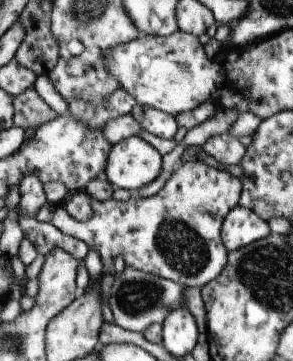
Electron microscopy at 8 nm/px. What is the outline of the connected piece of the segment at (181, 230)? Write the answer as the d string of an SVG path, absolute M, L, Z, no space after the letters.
M190 160L174 167L170 177L154 195L145 198L133 198L126 201L108 199L97 201L89 198L92 209L90 218L85 221L74 220L62 204L53 207L51 224L63 235L81 240L88 250L93 249L102 262L102 272L114 276L118 265L141 270L163 279L170 279L184 287L199 289L222 270L228 251L220 240L220 229L225 214L238 205L241 182L225 171L220 171L200 161Z

